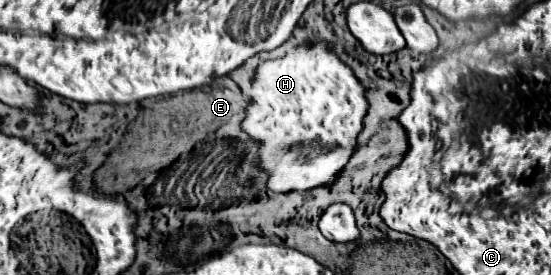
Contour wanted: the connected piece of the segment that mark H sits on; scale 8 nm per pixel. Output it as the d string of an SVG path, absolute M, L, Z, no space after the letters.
M318 39L306 41L290 49L284 57L260 61L252 77L250 101L244 109L246 113L240 129L254 143L258 143L256 167L266 173L266 189L272 193L290 193L328 187L338 179L338 175L350 161L348 155L356 151L356 137L360 135L364 117L368 113L368 99L366 85L354 75L354 71L346 63L342 63L342 59L336 55L328 41Z

